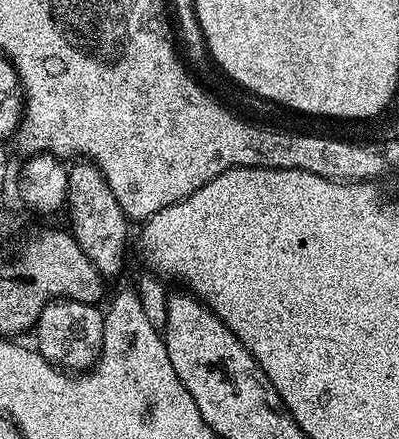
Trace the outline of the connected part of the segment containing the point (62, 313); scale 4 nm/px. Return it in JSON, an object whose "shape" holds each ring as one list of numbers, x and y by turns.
{"shape":[[53,300,43,308,35,325,35,350,44,360,57,365,58,368,80,374,92,369,101,357,104,329,104,313,98,305,74,300]]}

